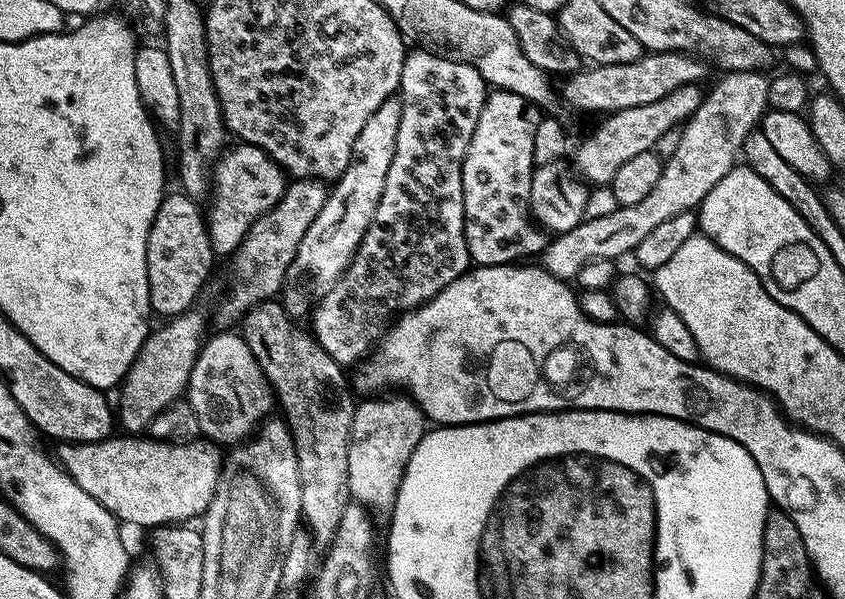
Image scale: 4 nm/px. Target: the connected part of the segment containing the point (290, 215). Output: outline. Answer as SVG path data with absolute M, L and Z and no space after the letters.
M296 180L293 184L291 181L279 202L252 223L246 238L230 257L232 285L220 308L221 318L228 323L225 325L232 326L235 320L237 323L254 305L281 295L287 267L294 261L294 254L306 230L310 230L310 222L318 218L318 210L322 210L328 194L329 189L323 188L316 180Z

